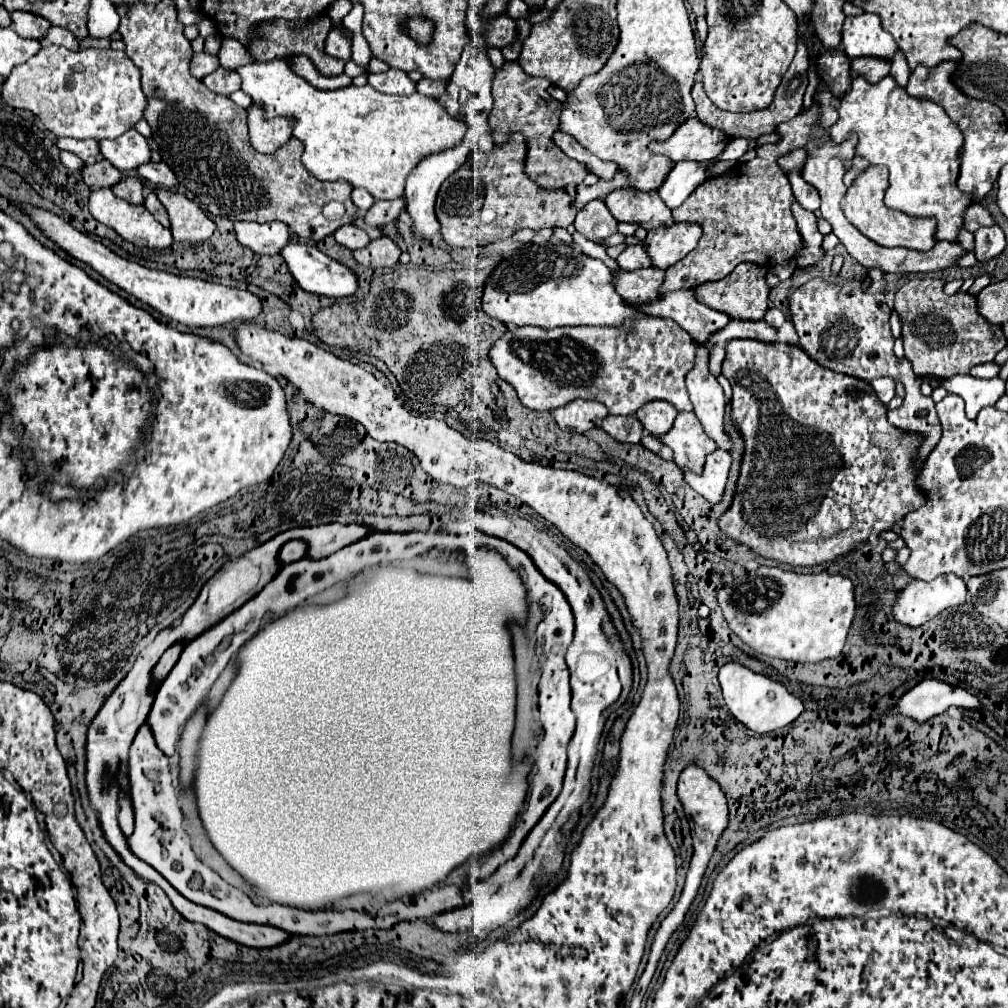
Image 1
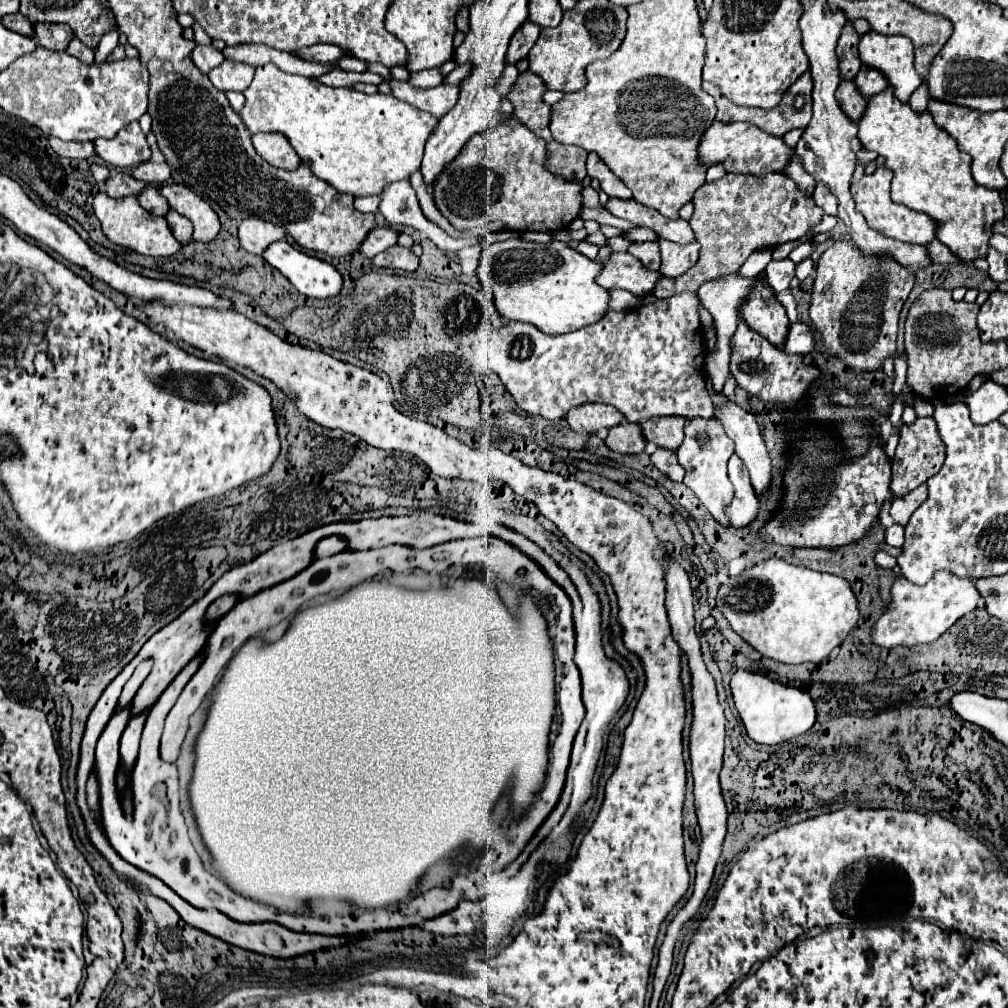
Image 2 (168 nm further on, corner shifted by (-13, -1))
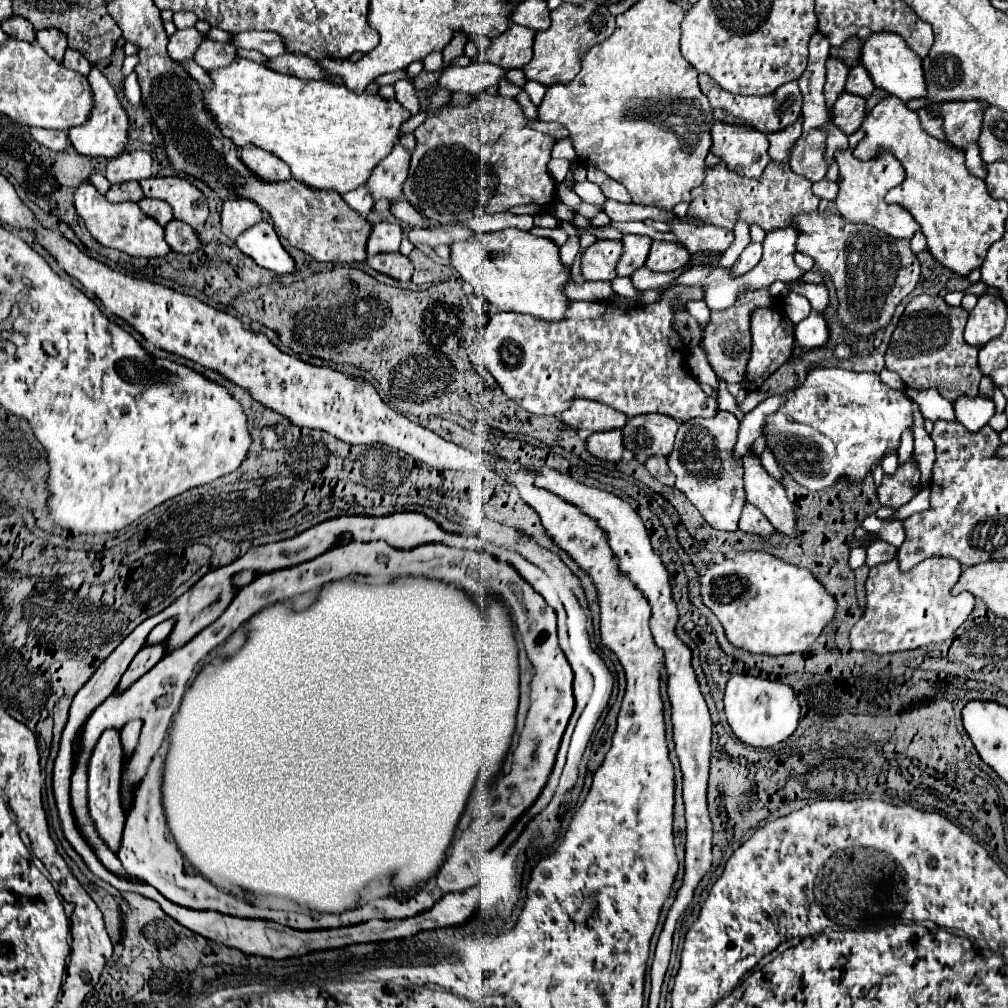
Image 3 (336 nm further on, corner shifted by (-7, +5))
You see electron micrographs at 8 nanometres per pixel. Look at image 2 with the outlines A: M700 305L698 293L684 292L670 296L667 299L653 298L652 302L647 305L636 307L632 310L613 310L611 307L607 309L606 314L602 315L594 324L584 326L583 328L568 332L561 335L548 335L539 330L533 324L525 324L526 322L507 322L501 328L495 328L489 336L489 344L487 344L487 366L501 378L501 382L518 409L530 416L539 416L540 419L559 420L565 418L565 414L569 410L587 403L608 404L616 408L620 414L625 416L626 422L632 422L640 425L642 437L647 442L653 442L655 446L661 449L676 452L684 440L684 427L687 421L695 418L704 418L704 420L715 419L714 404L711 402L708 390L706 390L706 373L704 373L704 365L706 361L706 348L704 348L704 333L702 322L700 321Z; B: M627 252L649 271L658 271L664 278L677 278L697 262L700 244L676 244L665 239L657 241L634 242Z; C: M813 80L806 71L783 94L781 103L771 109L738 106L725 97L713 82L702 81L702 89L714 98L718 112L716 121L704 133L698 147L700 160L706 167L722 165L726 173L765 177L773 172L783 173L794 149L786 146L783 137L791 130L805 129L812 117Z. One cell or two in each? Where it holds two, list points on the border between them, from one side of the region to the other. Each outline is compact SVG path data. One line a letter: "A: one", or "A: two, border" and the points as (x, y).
A: two, border (688, 420), (682, 416), (660, 415), (649, 417), (639, 424)
B: two, border (657, 240), (660, 256), (658, 270)
C: two, border (716, 121), (749, 121), (782, 139)

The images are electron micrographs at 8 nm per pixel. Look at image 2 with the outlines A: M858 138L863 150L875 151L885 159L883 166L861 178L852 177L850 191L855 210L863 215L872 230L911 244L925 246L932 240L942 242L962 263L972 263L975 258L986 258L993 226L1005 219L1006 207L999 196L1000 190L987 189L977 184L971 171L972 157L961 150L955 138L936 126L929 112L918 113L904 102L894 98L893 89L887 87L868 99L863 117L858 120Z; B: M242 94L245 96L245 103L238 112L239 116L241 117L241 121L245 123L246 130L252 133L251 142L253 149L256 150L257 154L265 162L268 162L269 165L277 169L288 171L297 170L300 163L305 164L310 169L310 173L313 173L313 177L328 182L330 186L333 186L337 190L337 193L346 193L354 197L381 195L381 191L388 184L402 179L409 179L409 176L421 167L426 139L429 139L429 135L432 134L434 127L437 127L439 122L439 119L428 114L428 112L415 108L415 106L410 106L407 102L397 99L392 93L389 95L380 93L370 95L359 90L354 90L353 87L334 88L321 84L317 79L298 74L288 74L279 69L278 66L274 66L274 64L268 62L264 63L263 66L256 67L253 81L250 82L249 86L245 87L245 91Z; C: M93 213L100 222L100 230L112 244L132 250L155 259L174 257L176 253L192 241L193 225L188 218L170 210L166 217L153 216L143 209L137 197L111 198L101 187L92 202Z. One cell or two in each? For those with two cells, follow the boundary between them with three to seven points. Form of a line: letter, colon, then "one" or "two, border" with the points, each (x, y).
A: two, border (883, 166), (892, 173), (889, 187), (891, 200), (926, 214), (936, 226), (935, 239)
B: two, border (252, 135), (259, 132), (278, 132), (288, 142), (300, 162)
C: two, border (166, 217), (168, 228), (182, 246)

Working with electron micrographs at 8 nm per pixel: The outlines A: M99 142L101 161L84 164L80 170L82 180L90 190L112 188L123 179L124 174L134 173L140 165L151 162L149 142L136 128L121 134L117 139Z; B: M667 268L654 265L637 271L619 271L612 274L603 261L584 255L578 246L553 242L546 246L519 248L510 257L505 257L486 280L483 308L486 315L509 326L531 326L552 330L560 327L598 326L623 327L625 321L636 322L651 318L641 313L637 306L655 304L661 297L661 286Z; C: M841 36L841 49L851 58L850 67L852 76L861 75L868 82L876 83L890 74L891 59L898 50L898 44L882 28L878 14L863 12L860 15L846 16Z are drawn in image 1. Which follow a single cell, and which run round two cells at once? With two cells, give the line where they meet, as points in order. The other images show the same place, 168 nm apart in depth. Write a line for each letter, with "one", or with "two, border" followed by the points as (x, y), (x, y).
A: two, border (102, 158), (105, 158), (113, 166), (125, 173)
B: two, border (614, 274), (613, 284), (616, 292), (625, 301), (636, 306)
C: two, border (851, 59), (860, 56), (878, 56), (890, 60)

